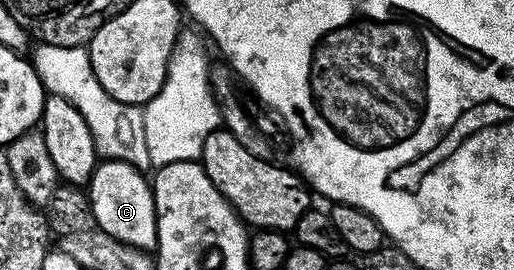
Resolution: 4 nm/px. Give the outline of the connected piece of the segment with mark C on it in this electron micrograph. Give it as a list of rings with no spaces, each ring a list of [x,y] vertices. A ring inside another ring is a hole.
[[[99,161],[88,183],[88,193],[97,229],[139,252],[150,252],[158,245],[158,225],[154,192],[147,175],[132,164]]]

